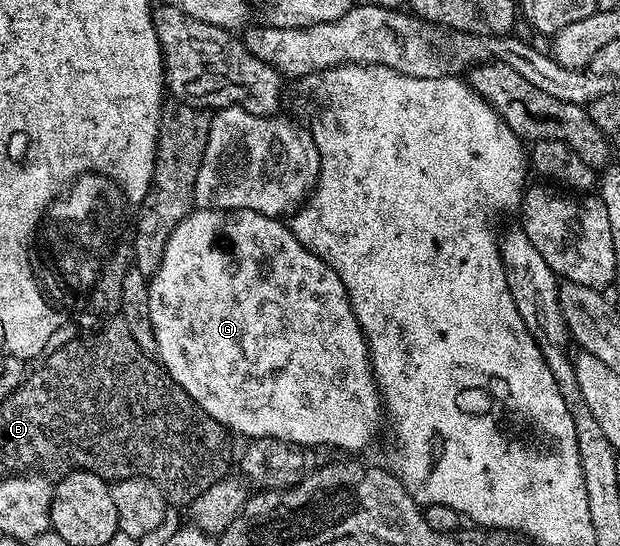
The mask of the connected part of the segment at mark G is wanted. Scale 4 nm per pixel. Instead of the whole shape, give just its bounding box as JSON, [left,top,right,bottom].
[149,208,385,455]

